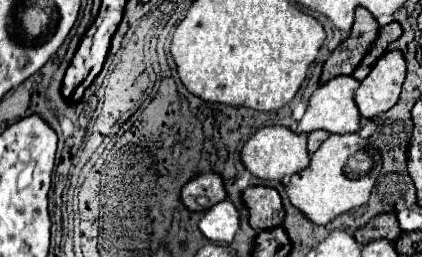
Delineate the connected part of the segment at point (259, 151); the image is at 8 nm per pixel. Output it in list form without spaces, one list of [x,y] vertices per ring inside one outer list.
[[[263,127],[259,129],[241,151],[243,165],[259,179],[275,179],[287,183],[295,173],[303,171],[309,165],[309,151],[307,151],[307,135],[295,133],[289,127]]]

